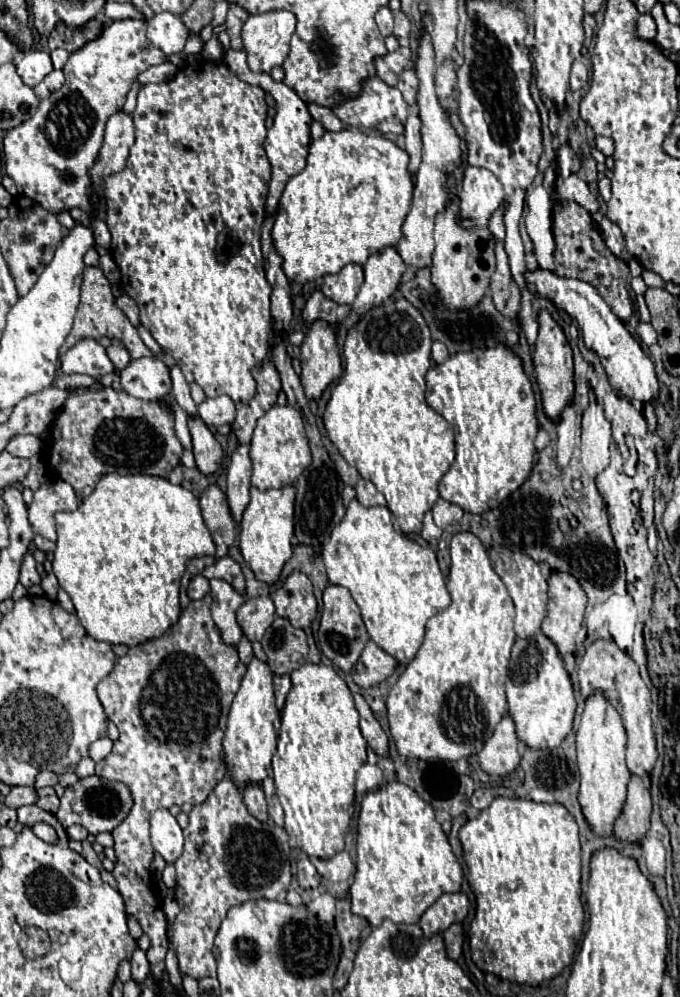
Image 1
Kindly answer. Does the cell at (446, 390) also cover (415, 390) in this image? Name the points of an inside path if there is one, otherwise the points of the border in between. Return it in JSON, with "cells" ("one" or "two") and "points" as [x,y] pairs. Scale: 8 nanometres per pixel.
{"cells":"two","points":[[433,363],[432,368],[429,368],[429,371],[425,374],[425,398],[427,404],[453,426],[456,456],[447,470]]}

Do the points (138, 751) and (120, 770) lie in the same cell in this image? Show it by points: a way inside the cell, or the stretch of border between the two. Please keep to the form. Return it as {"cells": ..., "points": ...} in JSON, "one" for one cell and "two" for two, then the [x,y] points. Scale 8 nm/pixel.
{"cells":"one","points":[[136,770]]}

